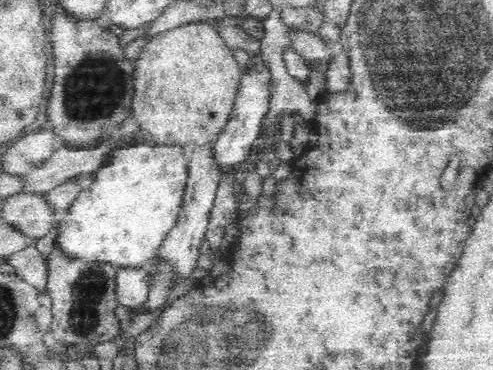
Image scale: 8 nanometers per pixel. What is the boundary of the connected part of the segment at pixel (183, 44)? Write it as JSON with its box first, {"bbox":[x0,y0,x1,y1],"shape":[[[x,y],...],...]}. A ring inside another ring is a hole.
{"bbox":[131,20,242,143],"shape":[[[198,20],[154,35],[133,62],[131,113],[139,129],[148,131],[153,143],[215,143],[242,77],[233,52],[220,31]]]}

